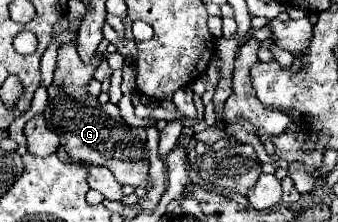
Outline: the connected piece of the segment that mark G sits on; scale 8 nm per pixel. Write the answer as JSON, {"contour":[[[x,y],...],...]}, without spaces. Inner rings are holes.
{"contour":[[[77,39],[63,43],[57,55],[57,67],[53,83],[49,85],[49,101],[43,111],[47,125],[59,135],[61,147],[77,163],[103,165],[113,171],[121,185],[145,187],[147,185],[147,131],[143,127],[131,127],[119,113],[119,107],[101,107],[97,97],[87,91],[93,71],[101,63],[101,55],[95,53],[91,63],[83,63],[77,53]]]}

